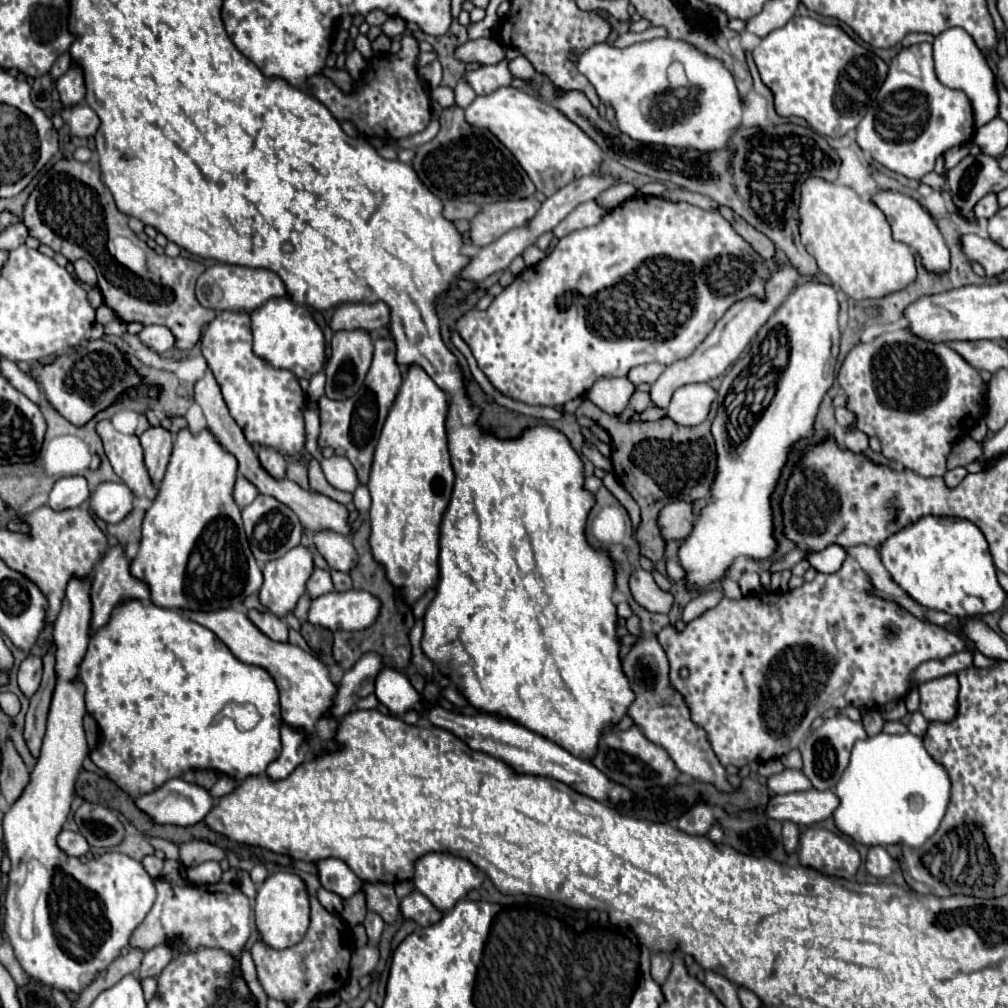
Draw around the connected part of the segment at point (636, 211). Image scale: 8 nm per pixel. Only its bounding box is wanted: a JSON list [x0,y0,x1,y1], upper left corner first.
[457,196,769,406]

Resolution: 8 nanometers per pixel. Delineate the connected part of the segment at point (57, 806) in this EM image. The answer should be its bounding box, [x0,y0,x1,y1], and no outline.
[3,578,157,994]

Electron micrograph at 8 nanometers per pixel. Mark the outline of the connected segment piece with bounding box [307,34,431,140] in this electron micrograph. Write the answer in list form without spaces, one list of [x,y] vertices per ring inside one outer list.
[[[411,34],[403,36],[401,50],[397,54],[387,54],[385,58],[377,60],[375,72],[369,72],[365,80],[359,82],[355,92],[343,92],[323,74],[315,74],[307,78],[307,90],[327,106],[327,110],[339,122],[353,122],[361,136],[377,136],[377,138],[391,138],[401,140],[423,132],[431,122],[431,104],[427,88],[421,84],[417,76],[417,60],[419,60],[419,40]]]

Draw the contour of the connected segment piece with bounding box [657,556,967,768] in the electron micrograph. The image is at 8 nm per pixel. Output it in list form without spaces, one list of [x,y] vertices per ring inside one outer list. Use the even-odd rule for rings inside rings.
[[[847,556],[841,570],[835,574],[817,574],[815,580],[805,582],[801,588],[789,590],[789,592],[761,592],[761,594],[753,594],[753,596],[743,596],[741,600],[731,600],[731,598],[723,598],[715,608],[707,610],[705,614],[701,614],[699,618],[691,620],[683,632],[677,632],[675,626],[665,626],[661,628],[661,632],[657,634],[657,640],[661,642],[671,670],[669,670],[669,682],[673,686],[673,690],[677,690],[691,712],[693,724],[701,726],[707,732],[709,744],[713,746],[719,762],[723,766],[737,766],[743,768],[749,762],[765,762],[771,758],[779,758],[781,754],[793,750],[799,746],[801,740],[805,740],[805,734],[811,726],[811,722],[819,716],[823,716],[825,710],[829,708],[845,708],[845,706],[855,706],[855,708],[869,708],[869,710],[879,710],[889,702],[895,700],[903,700],[909,690],[911,690],[911,674],[917,670],[917,666],[925,660],[933,660],[933,658],[945,658],[951,656],[955,652],[961,652],[967,648],[965,640],[953,632],[943,630],[941,626],[935,626],[931,622],[923,622],[919,618],[915,618],[913,614],[905,612],[899,604],[889,602],[885,598],[873,596],[871,594],[873,584],[869,574],[857,564],[857,560],[853,556]],[[687,666],[689,668],[689,678],[683,680],[679,676],[679,668]]]

